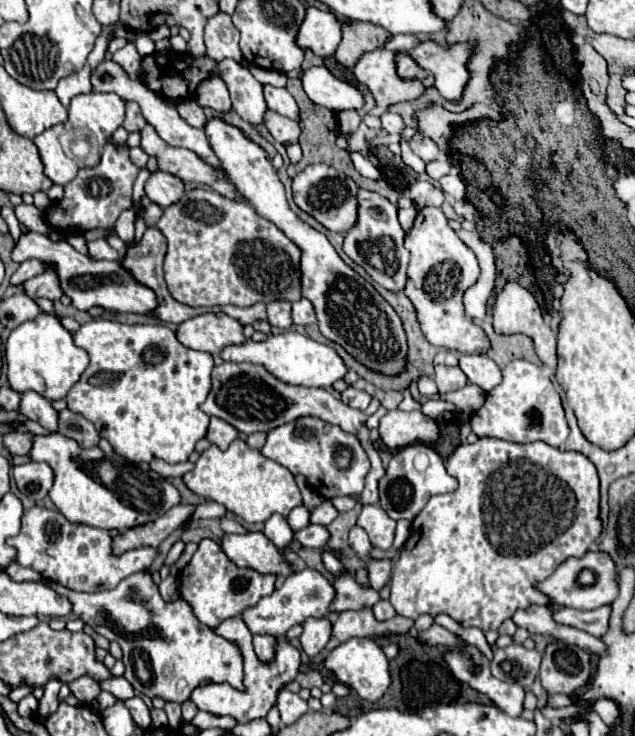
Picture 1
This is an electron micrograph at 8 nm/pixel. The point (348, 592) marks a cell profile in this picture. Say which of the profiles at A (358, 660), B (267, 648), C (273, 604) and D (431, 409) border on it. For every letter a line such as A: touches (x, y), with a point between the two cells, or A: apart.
A: apart
B: apart
C: touches (335, 597)
D: apart

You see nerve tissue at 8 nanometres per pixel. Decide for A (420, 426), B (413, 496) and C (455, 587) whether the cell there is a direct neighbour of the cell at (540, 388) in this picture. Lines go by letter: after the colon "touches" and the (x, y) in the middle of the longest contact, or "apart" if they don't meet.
A: apart
B: apart
C: touches (521, 443)

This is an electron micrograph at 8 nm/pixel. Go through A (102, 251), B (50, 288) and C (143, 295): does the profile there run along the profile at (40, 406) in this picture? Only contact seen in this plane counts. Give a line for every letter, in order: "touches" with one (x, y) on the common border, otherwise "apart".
A: apart
B: apart
C: apart

